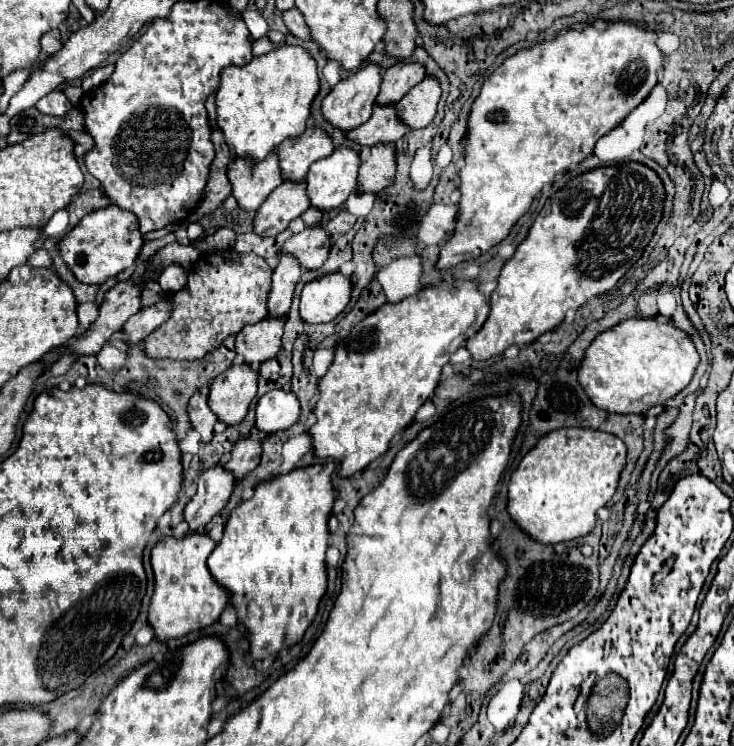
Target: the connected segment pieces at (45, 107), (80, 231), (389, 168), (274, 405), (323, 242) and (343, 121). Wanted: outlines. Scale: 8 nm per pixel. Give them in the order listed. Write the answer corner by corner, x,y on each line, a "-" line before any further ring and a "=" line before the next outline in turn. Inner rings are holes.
53,90
53,92
49,92
45,98
41,98
41,100
35,104
35,108
41,110
43,114
65,116
73,106
71,106
71,102
67,100
65,92
61,92
61,90
=
113,204
87,214
59,244
63,260
77,276
77,280
85,284
103,284
107,278
113,278
133,266
141,254
141,246
143,234
139,232
137,216
=
377,144
369,148
369,160
363,160
359,168
359,190
377,194
383,188
391,186
395,182
395,146
=
273,390
257,402
255,426
257,430
271,434
277,430
291,428
299,420
299,416
301,416
301,406
293,392
=
309,226
299,234
293,234
281,248
281,252
285,254
293,254
297,256
297,260
301,262
303,268
307,270
315,270
321,268
323,262
327,260
329,252
331,252
331,236
325,232
325,228
317,226
=
375,62
361,66
359,70
355,70
353,74
349,74
347,78
343,78
331,92
329,96
323,100
321,108
323,108
323,116
337,128
341,130
353,130
355,126
367,122
373,114
373,106
377,100
377,94
381,90
381,74
383,68

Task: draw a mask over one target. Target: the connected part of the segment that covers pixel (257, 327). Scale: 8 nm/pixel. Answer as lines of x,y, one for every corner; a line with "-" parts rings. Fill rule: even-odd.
265,318
253,326
245,326
241,334
237,334
237,354
241,354
247,364
273,358
281,348
283,326
285,318

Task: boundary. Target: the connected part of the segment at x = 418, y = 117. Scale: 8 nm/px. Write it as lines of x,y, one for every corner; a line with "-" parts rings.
425,76
401,102
397,102
397,114
409,128
425,128
437,114
437,102
441,98
441,84
435,76

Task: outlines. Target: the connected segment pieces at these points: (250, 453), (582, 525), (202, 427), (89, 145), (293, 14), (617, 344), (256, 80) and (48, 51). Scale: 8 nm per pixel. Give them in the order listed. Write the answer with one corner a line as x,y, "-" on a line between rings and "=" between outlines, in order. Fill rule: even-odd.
247,434
233,444
225,468
231,470
237,480
241,480
247,472
251,472
259,464
259,460
261,460
261,440
=
561,428
543,436
533,450
521,460
509,482
509,514
533,540
541,544
557,544
587,536
597,518
597,510
603,508
617,492
619,476
627,462
627,446
621,438
591,428
=
199,392
193,394
189,400
189,418
193,428
201,434
201,442
209,442
213,436
213,424
217,422
217,416
213,410
209,410
207,396
201,396
=
67,132
67,134
75,140
75,156
77,156
77,160
81,162
83,156
85,156
89,150
93,150
95,142
93,142
93,138
91,138
87,132
=
297,8
287,10
283,14
283,20
285,20
285,24
287,24
287,28
289,28
289,32
293,36
297,36
297,38
301,38
305,42
309,40
309,26
305,26
305,22
301,20
301,12
=
625,320
611,330
601,332
585,352
579,366
579,382
595,406
617,414
645,414
657,404
665,404
669,398
679,394
693,378
699,366
699,354
689,334
673,324
661,324
657,320
=
281,46
263,56
253,58
247,66
229,66
221,72
221,86
215,96
217,102
217,122
225,134
229,148
241,158
263,160
271,150
275,150
285,138
299,136
305,130
305,122
311,114
311,102
319,92
317,62
301,46
=
51,30
49,34
45,34
41,38
41,50
47,58
53,56
57,50
61,50
61,46
63,46
63,42
61,42
61,36
59,36
59,30

